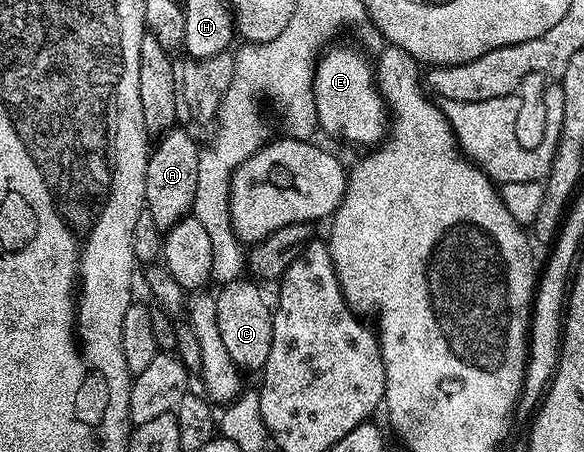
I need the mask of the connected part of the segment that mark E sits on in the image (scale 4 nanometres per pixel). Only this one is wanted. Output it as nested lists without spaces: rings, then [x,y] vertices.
[[[334,43],[319,56],[314,66],[314,102],[318,129],[350,145],[374,147],[388,132],[388,110],[378,89],[376,69],[361,48]]]

